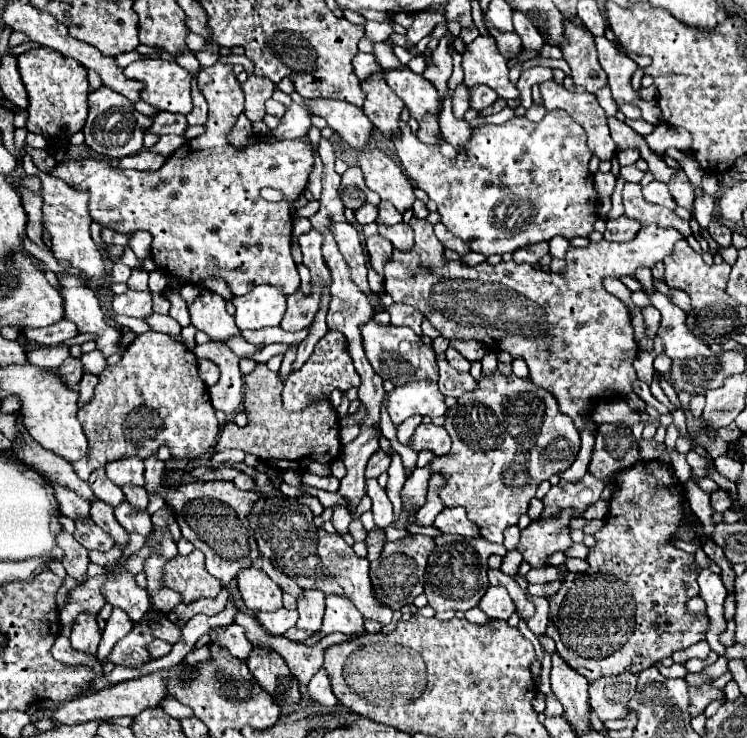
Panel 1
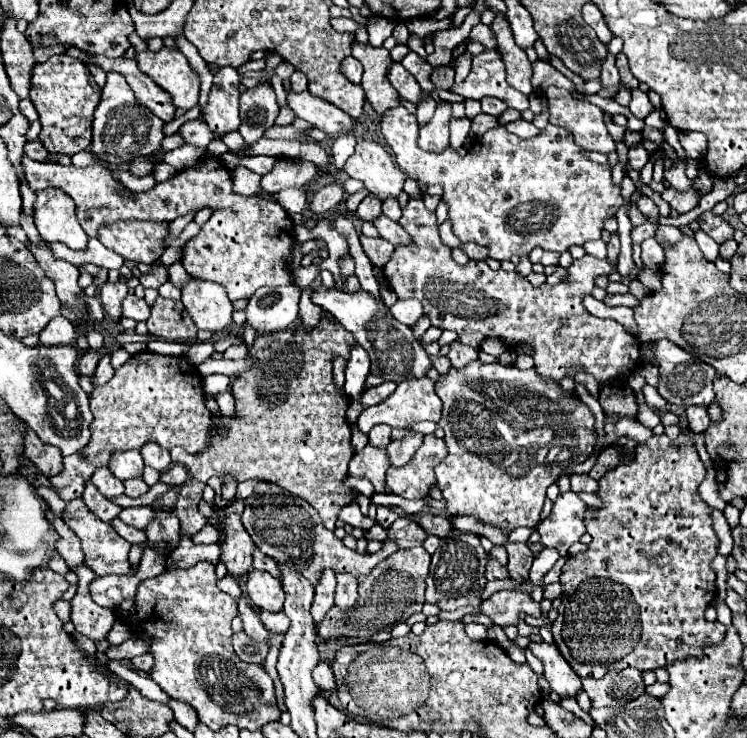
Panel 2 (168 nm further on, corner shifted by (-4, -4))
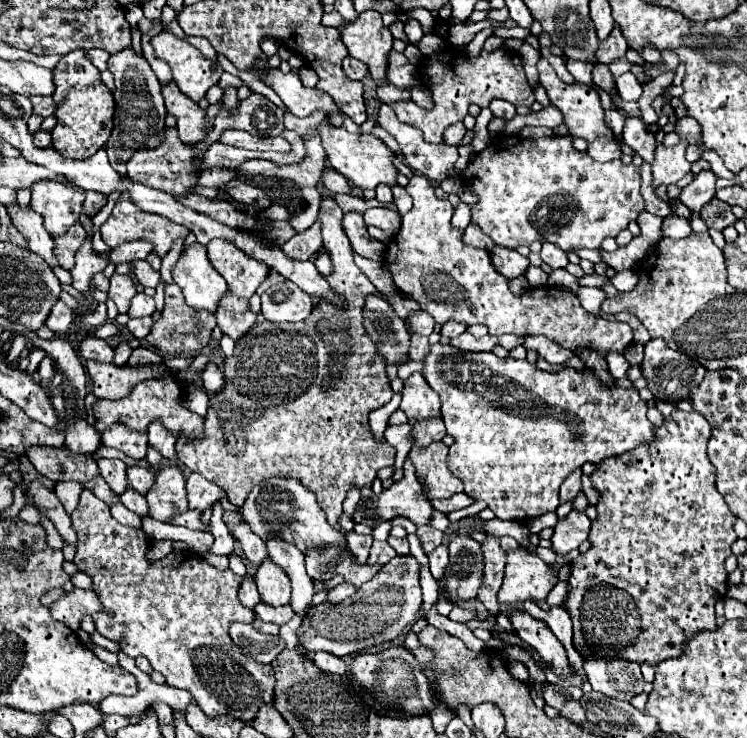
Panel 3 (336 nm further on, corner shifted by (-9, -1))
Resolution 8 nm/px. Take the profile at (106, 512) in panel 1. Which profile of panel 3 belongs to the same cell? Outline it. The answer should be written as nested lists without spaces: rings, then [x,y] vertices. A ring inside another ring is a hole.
[[[33,446],[27,450],[27,458],[35,466],[35,470],[49,478],[51,482],[61,480],[77,480],[87,482],[99,474],[97,462],[85,454],[71,454],[67,448],[49,448],[49,446]]]

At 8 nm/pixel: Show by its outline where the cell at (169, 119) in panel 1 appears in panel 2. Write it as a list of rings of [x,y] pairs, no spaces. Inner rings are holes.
[[[200,119],[182,123],[180,129],[178,129],[178,135],[184,139],[184,143],[194,145],[194,147],[202,147],[202,149],[206,149],[208,141],[216,137],[216,135],[208,129],[208,125],[206,125],[204,121],[200,121]]]

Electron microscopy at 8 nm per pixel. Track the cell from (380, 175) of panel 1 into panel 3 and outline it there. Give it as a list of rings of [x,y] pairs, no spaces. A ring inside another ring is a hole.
[[[323,120],[317,126],[321,144],[325,148],[327,158],[335,166],[337,172],[341,172],[345,178],[349,178],[359,188],[377,188],[377,184],[395,186],[397,180],[397,168],[393,166],[393,152],[373,134],[349,134],[345,128],[335,128],[329,124],[329,120]]]

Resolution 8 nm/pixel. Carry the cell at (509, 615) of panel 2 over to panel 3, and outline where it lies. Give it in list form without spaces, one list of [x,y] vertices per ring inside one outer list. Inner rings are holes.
[[[517,548],[517,550],[509,550],[507,552],[507,564],[505,564],[505,578],[503,578],[503,586],[499,590],[499,604],[503,606],[515,606],[519,602],[525,602],[525,600],[537,600],[537,604],[543,608],[543,610],[549,610],[549,606],[545,604],[545,596],[549,594],[549,590],[559,582],[559,570],[573,562],[573,558],[579,556],[579,550],[573,550],[571,554],[567,556],[559,556],[555,558],[553,564],[547,564],[543,562],[537,554],[533,552],[527,552],[525,548]]]

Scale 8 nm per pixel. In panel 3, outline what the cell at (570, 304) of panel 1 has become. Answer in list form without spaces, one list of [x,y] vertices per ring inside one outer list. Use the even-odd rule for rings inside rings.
[[[413,174],[407,184],[407,192],[413,198],[413,208],[403,216],[401,230],[389,242],[385,262],[399,292],[415,298],[419,306],[435,318],[435,322],[445,324],[449,320],[457,320],[469,326],[483,324],[493,336],[541,334],[563,348],[593,348],[601,356],[611,350],[625,352],[633,342],[633,330],[629,324],[603,320],[585,312],[573,292],[547,286],[531,288],[521,296],[511,294],[503,274],[493,268],[489,252],[463,244],[463,232],[451,224],[455,208],[449,200],[439,200],[435,196],[431,180],[421,174]]]

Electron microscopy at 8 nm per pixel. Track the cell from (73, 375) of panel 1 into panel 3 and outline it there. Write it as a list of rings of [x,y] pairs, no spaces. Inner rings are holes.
[[[83,338],[77,342],[79,354],[83,360],[99,360],[99,362],[113,362],[113,348],[105,340],[97,338]]]

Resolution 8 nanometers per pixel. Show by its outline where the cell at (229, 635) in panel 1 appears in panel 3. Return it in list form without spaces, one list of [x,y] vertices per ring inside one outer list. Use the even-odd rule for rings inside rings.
[[[233,622],[229,628],[229,636],[243,654],[251,656],[261,664],[271,664],[277,658],[277,654],[285,648],[285,642],[281,636],[261,634],[251,624]]]

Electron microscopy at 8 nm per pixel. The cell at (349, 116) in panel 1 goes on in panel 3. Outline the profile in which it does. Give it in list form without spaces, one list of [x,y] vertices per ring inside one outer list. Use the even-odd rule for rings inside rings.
[[[259,54],[257,62],[249,68],[249,72],[257,80],[263,80],[263,84],[273,88],[277,92],[277,96],[283,100],[283,104],[289,108],[291,114],[305,118],[313,110],[319,110],[319,108],[325,110],[327,114],[337,110],[335,102],[327,94],[323,94],[317,88],[305,88],[299,80],[297,72],[283,74],[279,68],[269,70],[267,62],[269,62],[269,58],[265,54]]]

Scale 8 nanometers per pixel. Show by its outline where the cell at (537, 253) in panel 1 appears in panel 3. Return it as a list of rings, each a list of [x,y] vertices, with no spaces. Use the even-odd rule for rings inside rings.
[[[547,242],[543,244],[541,260],[543,260],[545,264],[549,264],[553,270],[555,270],[555,268],[565,268],[565,266],[569,264],[567,254],[565,254],[563,250],[559,250],[559,248],[555,248],[555,246],[551,246],[551,244],[547,244]]]

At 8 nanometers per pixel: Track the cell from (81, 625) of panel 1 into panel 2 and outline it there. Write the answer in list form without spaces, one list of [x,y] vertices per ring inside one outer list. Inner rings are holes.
[[[80,565],[78,569],[74,569],[74,573],[78,575],[80,581],[78,581],[76,595],[70,601],[72,603],[72,623],[78,633],[90,637],[92,641],[100,641],[112,629],[116,621],[116,613],[114,609],[100,607],[92,601],[90,591],[88,591],[90,581],[96,577],[92,569],[88,569],[86,565]]]

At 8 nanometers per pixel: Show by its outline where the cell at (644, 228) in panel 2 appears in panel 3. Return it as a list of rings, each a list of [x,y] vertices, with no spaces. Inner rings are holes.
[[[675,214],[667,216],[663,220],[663,234],[671,236],[671,238],[685,238],[687,234],[691,234],[691,226],[687,218],[679,218]]]

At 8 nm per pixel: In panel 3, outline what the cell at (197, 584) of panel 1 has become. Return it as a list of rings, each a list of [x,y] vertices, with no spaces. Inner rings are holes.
[[[91,490],[81,492],[81,502],[71,514],[71,522],[73,530],[77,532],[77,554],[73,562],[79,572],[91,576],[93,590],[103,604],[103,608],[91,616],[99,634],[117,642],[121,652],[131,658],[145,656],[153,670],[165,676],[169,686],[191,692],[205,714],[231,714],[233,718],[251,722],[259,706],[273,702],[275,676],[271,664],[259,664],[245,656],[229,638],[229,627],[233,622],[255,620],[255,612],[245,608],[237,598],[241,584],[239,576],[235,576],[231,570],[221,572],[201,556],[191,556],[191,552],[169,554],[151,564],[145,558],[151,544],[147,534],[141,528],[119,524],[111,516],[109,506]]]

